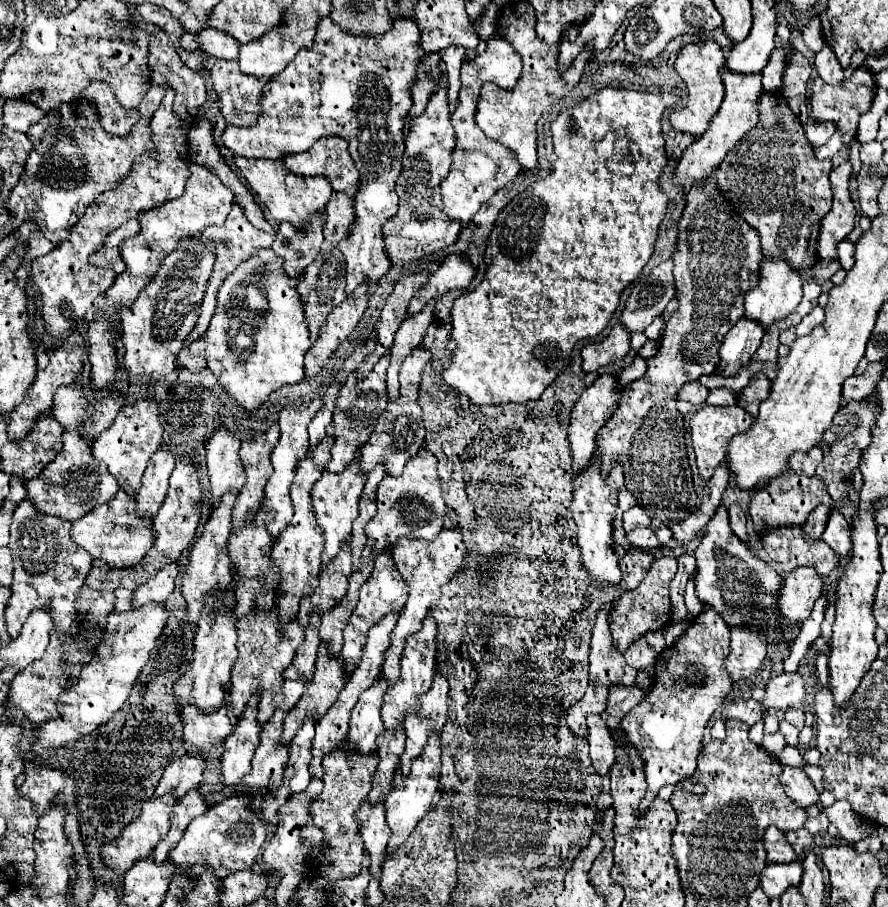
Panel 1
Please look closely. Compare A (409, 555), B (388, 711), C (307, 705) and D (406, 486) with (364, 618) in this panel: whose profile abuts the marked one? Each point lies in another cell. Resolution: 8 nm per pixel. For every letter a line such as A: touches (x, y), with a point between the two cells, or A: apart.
A: touches (401, 578)
B: apart
C: touches (343, 668)
D: touches (382, 552)

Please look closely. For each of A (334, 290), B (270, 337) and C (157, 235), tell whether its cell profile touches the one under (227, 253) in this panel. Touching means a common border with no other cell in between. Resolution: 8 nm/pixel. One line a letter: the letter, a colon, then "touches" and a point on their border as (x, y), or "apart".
A: apart
B: touches (217, 291)
C: touches (220, 224)

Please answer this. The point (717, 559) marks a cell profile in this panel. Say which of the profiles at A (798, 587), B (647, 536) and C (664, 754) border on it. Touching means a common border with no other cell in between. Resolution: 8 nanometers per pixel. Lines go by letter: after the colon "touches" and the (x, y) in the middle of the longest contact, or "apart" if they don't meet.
A: touches (779, 609)
B: apart
C: touches (720, 615)

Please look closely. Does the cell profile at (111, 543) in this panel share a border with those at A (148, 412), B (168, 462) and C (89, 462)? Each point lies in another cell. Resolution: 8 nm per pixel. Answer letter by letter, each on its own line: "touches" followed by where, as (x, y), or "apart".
A: touches (127, 493)
B: touches (136, 512)
C: touches (96, 506)

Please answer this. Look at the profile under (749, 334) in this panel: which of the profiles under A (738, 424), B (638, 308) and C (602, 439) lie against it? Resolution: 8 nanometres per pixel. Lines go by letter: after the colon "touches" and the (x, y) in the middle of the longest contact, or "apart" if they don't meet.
A: apart
B: apart
C: touches (721, 343)

